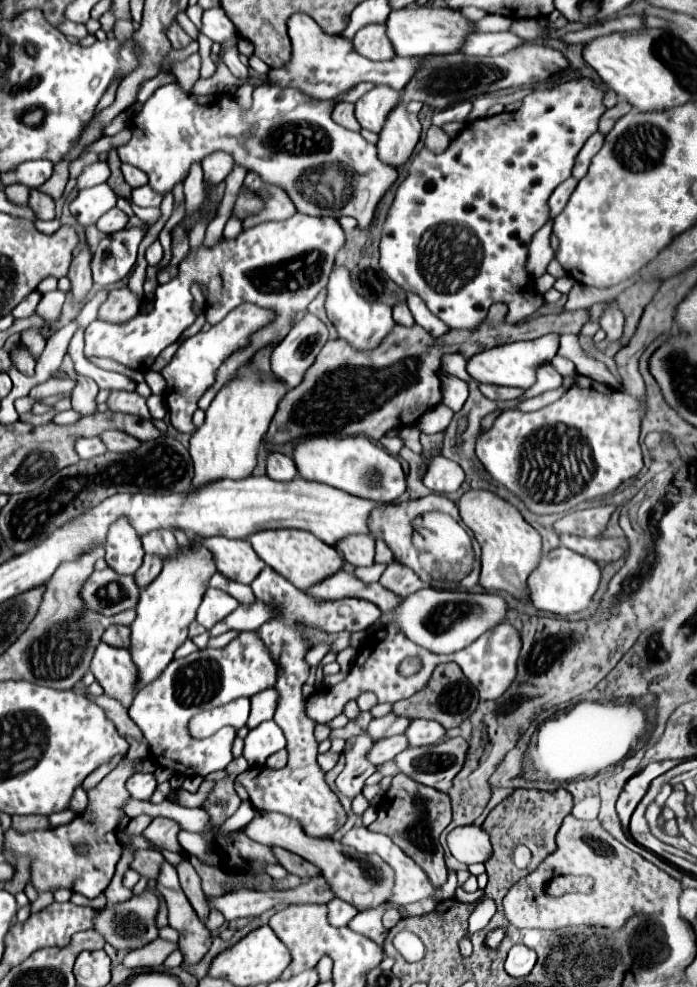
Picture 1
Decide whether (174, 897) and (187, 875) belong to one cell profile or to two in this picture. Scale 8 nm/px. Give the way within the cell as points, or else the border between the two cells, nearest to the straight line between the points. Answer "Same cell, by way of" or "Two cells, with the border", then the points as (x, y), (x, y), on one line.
Two cells, with the border (175, 867), (187, 899), (189, 899), (190, 904), (193, 906), (194, 912), (197, 912), (199, 919), (204, 922)

